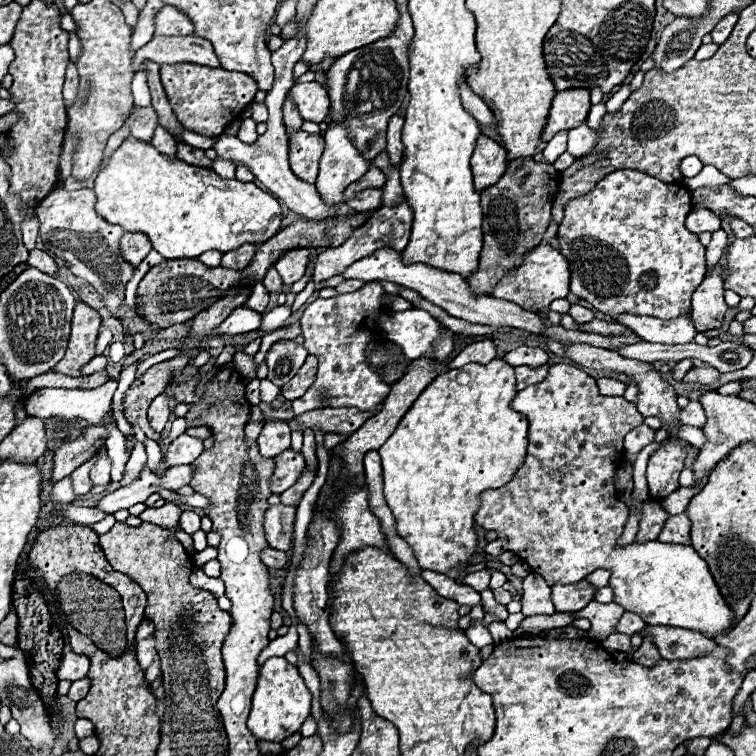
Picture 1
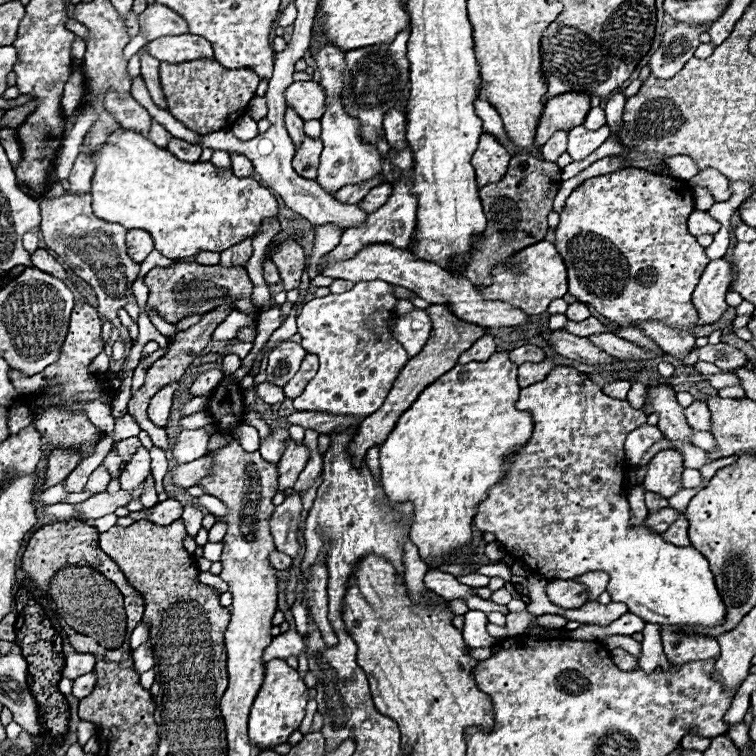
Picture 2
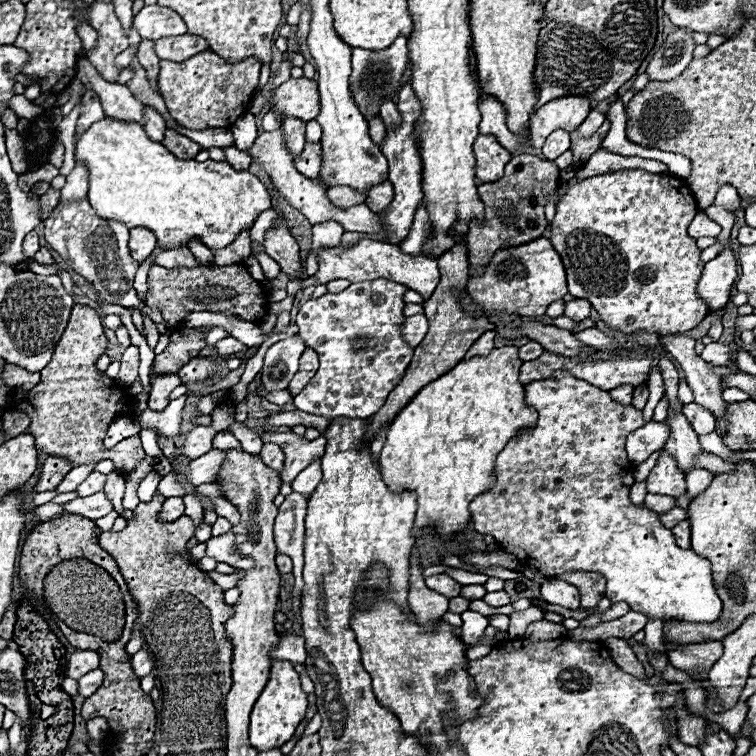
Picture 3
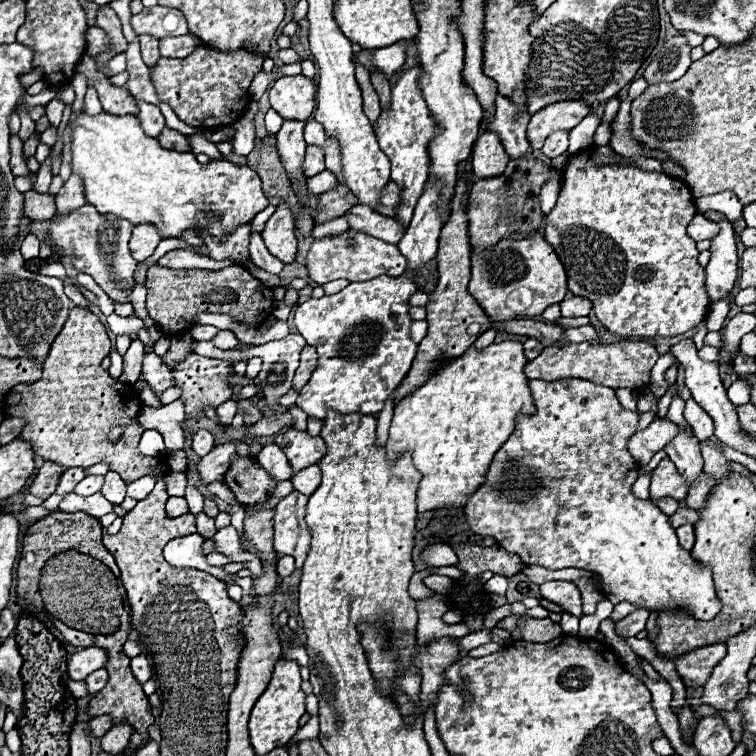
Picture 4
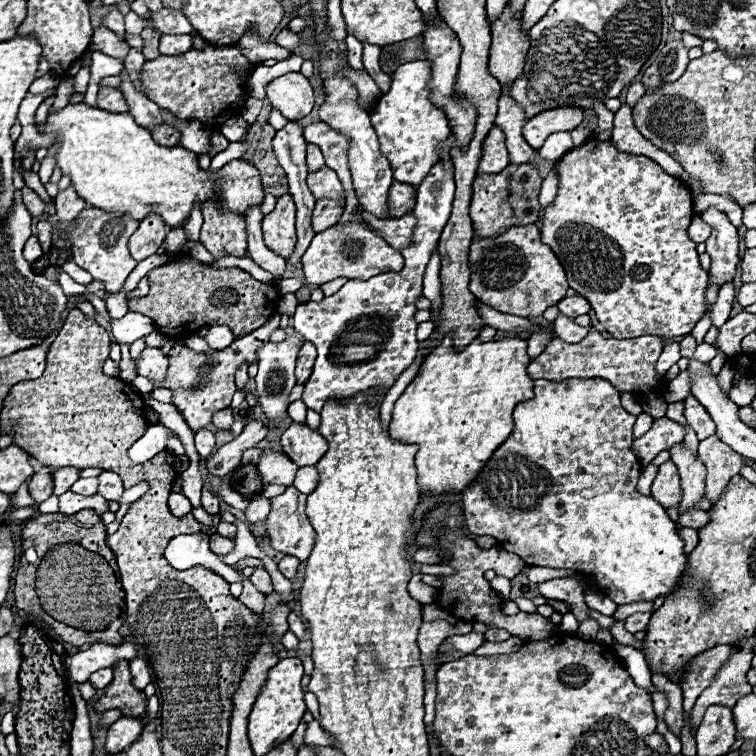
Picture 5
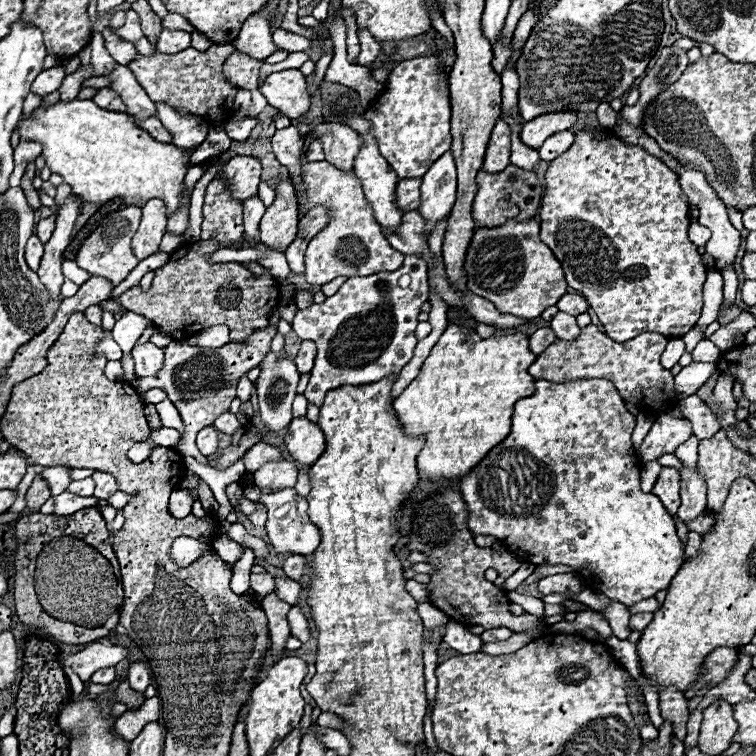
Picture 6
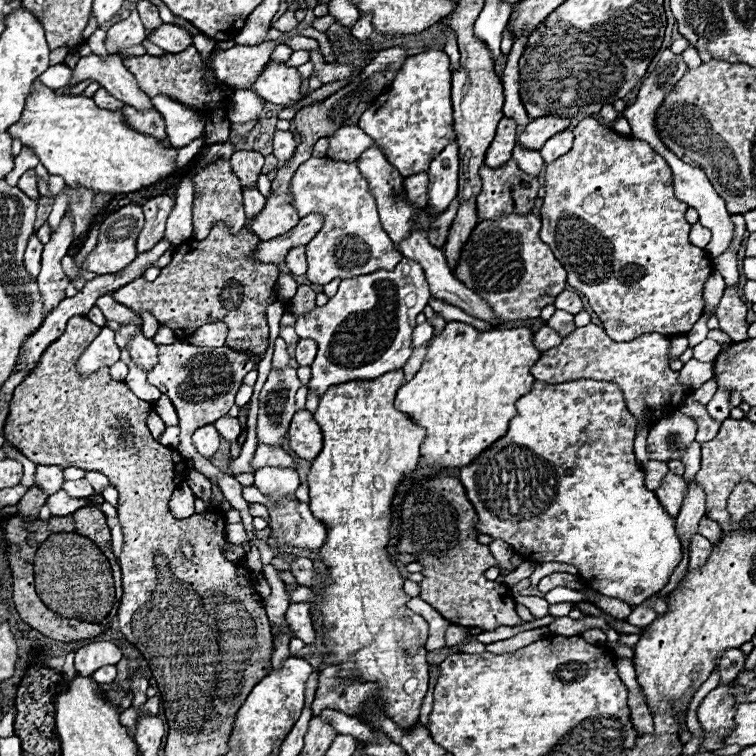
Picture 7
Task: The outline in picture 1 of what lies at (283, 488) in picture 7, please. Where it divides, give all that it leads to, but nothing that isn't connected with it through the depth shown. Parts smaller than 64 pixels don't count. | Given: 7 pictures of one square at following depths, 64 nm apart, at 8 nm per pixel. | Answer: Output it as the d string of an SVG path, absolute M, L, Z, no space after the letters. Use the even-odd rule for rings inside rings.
M284 420L278 422L266 422L262 428L262 434L258 438L260 454L266 458L276 458L280 452L290 448L290 428Z

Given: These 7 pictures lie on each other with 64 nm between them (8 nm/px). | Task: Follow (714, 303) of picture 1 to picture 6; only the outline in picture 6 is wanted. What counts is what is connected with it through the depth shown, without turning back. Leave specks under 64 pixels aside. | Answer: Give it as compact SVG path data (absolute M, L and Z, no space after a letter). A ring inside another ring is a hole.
M678 164L676 174L678 174L678 184L680 184L680 188L682 188L682 194L688 198L688 204L698 206L698 210L700 210L700 218L698 218L698 222L704 224L704 226L708 226L708 228L712 230L712 238L710 238L708 244L706 244L706 252L714 258L714 262L716 262L714 268L720 270L722 266L732 264L734 258L736 258L736 252L738 252L738 244L740 244L740 232L730 224L724 202L716 196L716 192L714 192L712 188L708 188L706 176L704 176L702 172Z

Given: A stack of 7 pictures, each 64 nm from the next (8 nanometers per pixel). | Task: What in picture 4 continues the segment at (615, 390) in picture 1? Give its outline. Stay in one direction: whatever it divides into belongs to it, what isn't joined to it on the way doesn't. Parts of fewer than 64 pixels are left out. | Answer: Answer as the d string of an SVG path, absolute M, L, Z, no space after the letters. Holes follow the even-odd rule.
M616 388L616 396L618 396L618 400L620 400L620 404L622 404L624 408L628 408L628 410L638 410L634 390L630 390L630 388Z

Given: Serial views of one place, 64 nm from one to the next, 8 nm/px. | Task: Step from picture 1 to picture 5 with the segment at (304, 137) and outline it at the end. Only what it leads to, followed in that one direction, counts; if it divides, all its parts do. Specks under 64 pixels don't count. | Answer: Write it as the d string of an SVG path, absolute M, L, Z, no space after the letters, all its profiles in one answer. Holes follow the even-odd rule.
M308 144L308 158L306 158L308 170L316 170L324 166L324 156L316 144Z

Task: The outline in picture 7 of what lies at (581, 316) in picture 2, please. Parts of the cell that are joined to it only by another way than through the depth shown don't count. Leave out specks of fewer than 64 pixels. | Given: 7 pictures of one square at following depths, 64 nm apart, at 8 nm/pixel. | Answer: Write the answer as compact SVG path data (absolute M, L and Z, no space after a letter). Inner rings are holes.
M564 290L560 296L556 296L556 300L554 300L554 306L556 306L558 310L566 310L566 312L578 314L578 312L582 310L582 306L584 306L584 304L582 304L582 298L580 298L578 294Z

